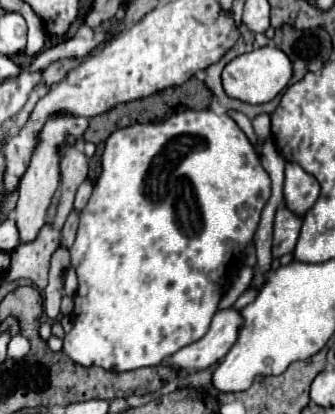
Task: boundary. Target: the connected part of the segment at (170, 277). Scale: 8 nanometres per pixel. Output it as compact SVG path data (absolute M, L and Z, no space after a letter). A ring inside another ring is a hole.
M182 111L172 115L162 123L148 125L130 125L126 129L114 131L102 153L102 173L94 183L94 193L86 207L80 213L80 227L76 241L70 249L70 265L78 275L78 291L74 295L74 327L64 337L62 351L82 367L102 367L116 371L132 371L140 367L156 367L166 361L166 357L174 355L182 347L198 341L210 327L212 315L218 309L218 301L222 299L226 287L230 287L230 271L222 271L232 265L230 251L242 251L248 241L254 237L254 231L260 223L260 213L270 199L270 177L264 171L260 157L244 135L244 131L228 117L216 115L212 111Z

